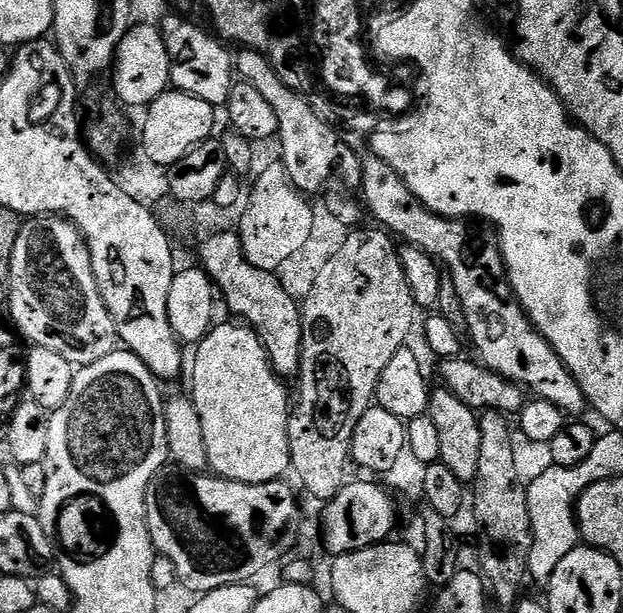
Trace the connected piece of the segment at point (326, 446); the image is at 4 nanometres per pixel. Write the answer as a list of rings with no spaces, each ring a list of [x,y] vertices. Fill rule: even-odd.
[[[375,229],[376,231],[360,230],[353,230],[346,237],[346,245],[330,261],[326,261],[322,269],[318,269],[318,275],[313,277],[313,288],[302,300],[300,309],[300,315],[304,319],[302,321],[302,353],[300,354],[300,373],[298,376],[300,384],[296,387],[296,393],[294,389],[294,402],[291,404],[288,416],[288,440],[290,441],[290,457],[292,458],[290,471],[293,476],[296,474],[300,478],[301,485],[314,498],[321,499],[321,501],[333,499],[346,485],[344,474],[347,473],[348,467],[350,468],[354,429],[358,425],[358,421],[362,421],[362,413],[366,413],[369,407],[373,406],[378,381],[382,377],[382,369],[386,369],[386,365],[390,365],[391,359],[394,358],[394,353],[398,353],[398,349],[404,347],[406,333],[409,332],[410,323],[418,312],[414,297],[410,293],[410,285],[406,285],[406,275],[400,264],[400,253],[393,236],[383,229]]]

